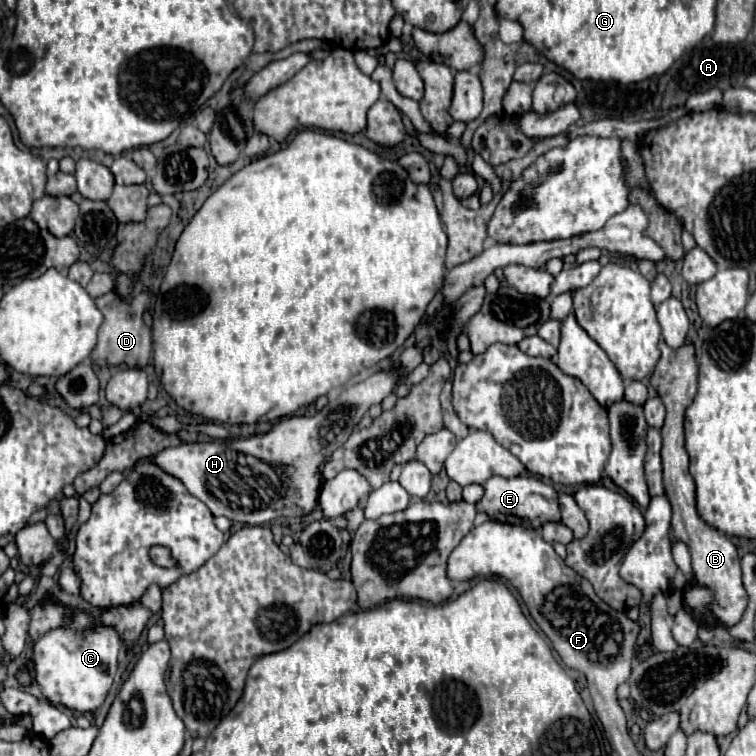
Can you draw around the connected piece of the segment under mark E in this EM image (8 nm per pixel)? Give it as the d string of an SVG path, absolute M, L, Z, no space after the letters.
M492 476L484 484L484 496L478 500L476 510L486 512L496 520L518 524L524 528L534 528L534 530L540 530L544 522L560 522L556 490L534 476L516 476L516 478Z

